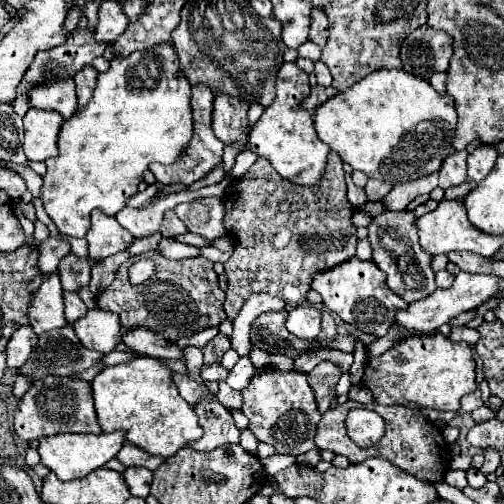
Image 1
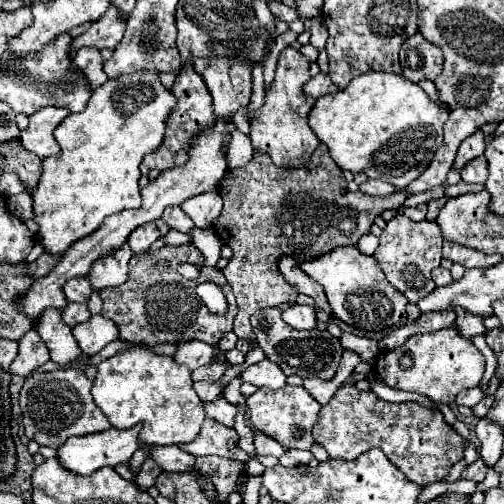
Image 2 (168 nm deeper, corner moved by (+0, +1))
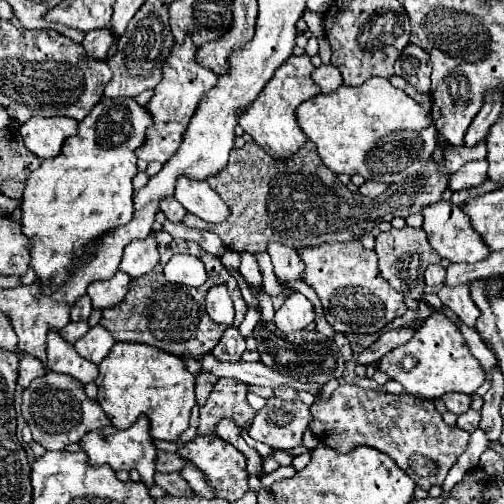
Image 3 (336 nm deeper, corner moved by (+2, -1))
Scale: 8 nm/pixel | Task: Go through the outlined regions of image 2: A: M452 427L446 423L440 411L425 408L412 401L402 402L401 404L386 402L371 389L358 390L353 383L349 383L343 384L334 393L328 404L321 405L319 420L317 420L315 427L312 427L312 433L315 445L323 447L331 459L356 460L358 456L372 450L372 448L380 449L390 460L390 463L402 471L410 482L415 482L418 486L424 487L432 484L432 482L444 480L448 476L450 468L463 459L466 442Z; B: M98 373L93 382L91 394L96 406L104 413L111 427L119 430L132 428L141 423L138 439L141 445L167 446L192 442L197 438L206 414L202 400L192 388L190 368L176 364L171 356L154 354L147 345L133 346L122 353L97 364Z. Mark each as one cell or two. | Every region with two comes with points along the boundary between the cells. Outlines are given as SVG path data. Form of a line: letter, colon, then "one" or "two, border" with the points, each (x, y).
A: one
B: one

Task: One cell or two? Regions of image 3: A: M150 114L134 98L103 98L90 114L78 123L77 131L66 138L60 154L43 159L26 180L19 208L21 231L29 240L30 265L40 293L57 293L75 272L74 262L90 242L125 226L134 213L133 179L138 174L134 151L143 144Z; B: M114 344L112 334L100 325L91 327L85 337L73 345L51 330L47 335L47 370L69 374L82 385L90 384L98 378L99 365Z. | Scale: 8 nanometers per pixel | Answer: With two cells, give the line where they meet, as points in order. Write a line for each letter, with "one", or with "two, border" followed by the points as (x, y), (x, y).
A: one
B: two, border (73, 345), (73, 349), (78, 354), (98, 365)

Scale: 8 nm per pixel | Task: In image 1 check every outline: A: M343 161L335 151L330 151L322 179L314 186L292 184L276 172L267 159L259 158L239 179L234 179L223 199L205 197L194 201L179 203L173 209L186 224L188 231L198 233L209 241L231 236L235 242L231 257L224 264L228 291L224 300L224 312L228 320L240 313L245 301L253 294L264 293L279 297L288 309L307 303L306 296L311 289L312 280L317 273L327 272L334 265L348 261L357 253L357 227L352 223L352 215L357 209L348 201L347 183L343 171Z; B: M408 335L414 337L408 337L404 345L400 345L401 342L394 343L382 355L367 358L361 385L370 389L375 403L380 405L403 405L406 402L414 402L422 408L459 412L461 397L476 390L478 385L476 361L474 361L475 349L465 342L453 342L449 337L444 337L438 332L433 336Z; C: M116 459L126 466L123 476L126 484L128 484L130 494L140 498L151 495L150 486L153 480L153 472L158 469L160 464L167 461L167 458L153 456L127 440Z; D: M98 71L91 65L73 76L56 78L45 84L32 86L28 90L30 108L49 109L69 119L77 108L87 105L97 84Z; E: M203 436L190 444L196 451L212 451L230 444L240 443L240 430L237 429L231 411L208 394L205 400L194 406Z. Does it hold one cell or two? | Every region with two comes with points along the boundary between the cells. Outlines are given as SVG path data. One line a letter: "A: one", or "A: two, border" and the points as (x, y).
A: two, border (223, 199), (224, 213), (222, 226), (228, 234)
B: one
C: two, border (126, 468), (136, 465), (153, 471)
D: two, border (73, 76), (74, 89), (79, 106)
E: one

